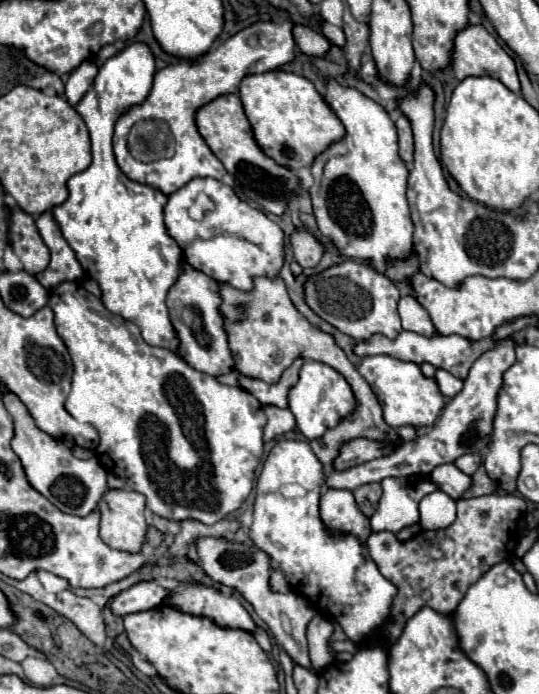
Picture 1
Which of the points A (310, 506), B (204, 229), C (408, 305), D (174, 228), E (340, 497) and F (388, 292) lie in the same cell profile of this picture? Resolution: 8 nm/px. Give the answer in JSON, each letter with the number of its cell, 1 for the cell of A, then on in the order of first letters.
{"A":1,"B":2,"C":3,"D":2,"E":4,"F":5}

